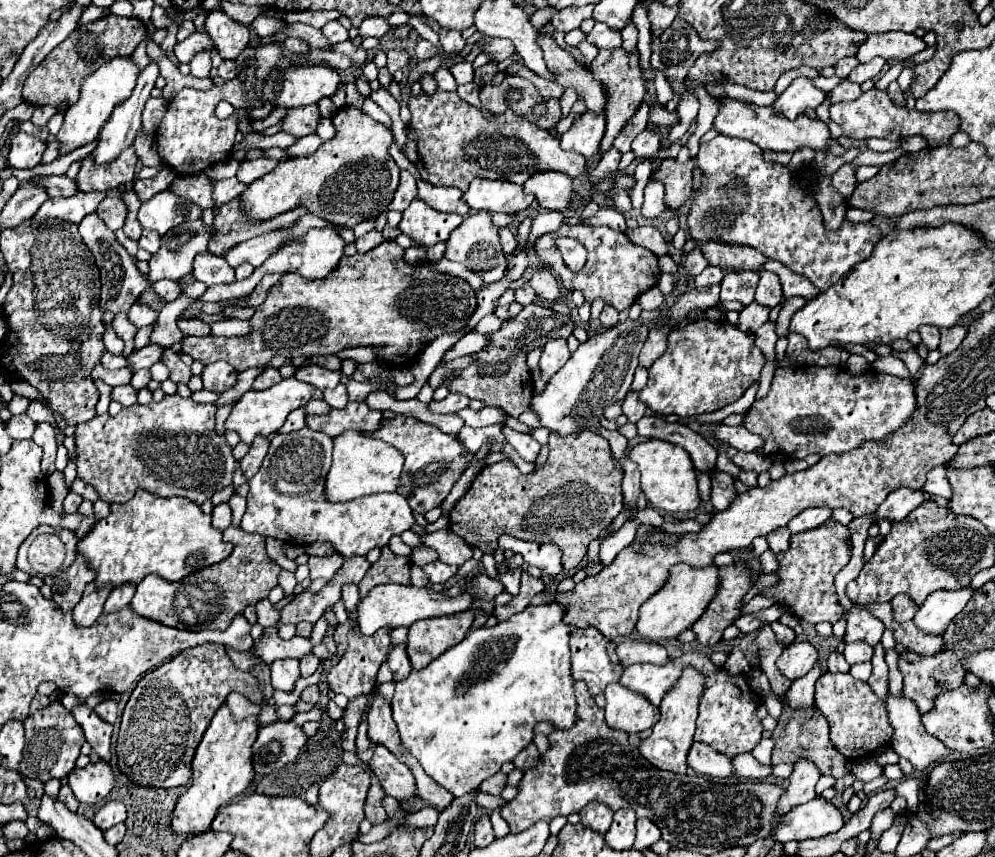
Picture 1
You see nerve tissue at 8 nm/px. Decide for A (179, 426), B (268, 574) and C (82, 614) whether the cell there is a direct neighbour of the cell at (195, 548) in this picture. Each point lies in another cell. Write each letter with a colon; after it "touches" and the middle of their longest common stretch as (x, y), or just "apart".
A: touches (158, 495)
B: touches (194, 571)
C: touches (102, 587)

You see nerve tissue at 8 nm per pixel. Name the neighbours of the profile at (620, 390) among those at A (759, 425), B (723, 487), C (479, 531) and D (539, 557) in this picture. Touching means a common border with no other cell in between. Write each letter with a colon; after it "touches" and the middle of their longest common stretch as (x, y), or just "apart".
A: apart
B: apart
C: touches (572, 434)
D: apart

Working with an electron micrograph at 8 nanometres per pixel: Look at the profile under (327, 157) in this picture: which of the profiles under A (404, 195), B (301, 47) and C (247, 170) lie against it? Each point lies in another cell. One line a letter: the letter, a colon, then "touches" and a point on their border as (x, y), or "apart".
A: touches (394, 191)
B: apart
C: touches (264, 175)

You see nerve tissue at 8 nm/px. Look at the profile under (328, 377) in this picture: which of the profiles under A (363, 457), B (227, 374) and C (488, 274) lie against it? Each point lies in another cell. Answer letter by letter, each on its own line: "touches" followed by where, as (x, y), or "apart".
A: apart
B: apart
C: apart

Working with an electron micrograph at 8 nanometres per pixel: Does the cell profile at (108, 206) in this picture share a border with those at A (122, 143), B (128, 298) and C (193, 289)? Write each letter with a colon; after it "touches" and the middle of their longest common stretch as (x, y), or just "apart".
A: apart
B: touches (104, 221)
C: apart

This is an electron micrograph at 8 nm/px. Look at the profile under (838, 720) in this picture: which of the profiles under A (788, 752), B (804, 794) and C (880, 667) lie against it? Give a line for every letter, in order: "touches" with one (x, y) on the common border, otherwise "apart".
A: touches (829, 735)
B: apart
C: touches (875, 693)

